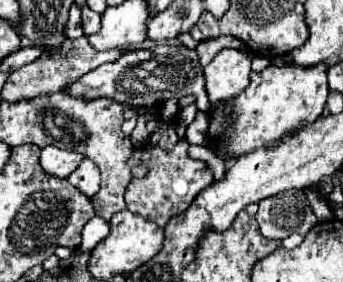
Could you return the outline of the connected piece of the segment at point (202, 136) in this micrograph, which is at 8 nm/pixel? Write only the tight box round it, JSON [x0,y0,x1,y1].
[185,113,209,147]

